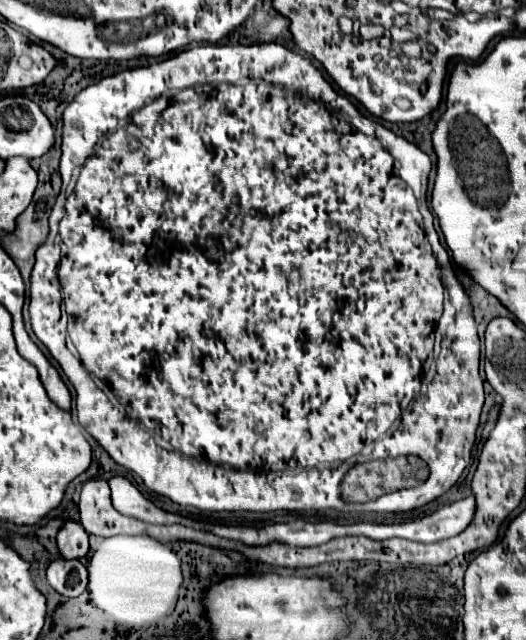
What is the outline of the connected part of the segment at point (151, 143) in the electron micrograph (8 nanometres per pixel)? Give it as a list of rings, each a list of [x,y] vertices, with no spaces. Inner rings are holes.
[[[272,42],[272,43],[259,43],[259,44],[252,44],[252,45],[246,45],[246,46],[244,46],[244,44],[202,44],[202,45],[198,45],[198,46],[196,46],[196,47],[194,47],[194,48],[186,48],[186,49],[184,49],[184,50],[182,50],[182,51],[180,51],[180,52],[178,52],[178,53],[176,53],[176,54],[174,54],[174,56],[172,56],[172,58],[166,58],[166,60],[162,60],[162,62],[156,62],[156,64],[150,64],[150,66],[140,66],[140,68],[132,68],[132,70],[124,70],[124,72],[118,72],[118,74],[112,74],[112,76],[106,76],[106,78],[102,78],[102,80],[100,80],[100,82],[96,82],[96,84],[92,84],[92,86],[88,86],[88,88],[84,88],[84,90],[82,90],[82,92],[78,92],[78,94],[76,94],[76,96],[74,96],[74,100],[72,100],[72,102],[70,102],[70,104],[68,104],[68,106],[66,106],[66,110],[64,110],[64,116],[62,116],[62,122],[64,122],[64,126],[62,126],[62,156],[60,156],[60,163],[59,163],[59,172],[60,172],[60,175],[61,175],[61,179],[62,179],[62,187],[61,187],[61,191],[60,191],[60,194],[59,194],[59,195],[58,195],[58,197],[57,197],[57,199],[56,199],[56,203],[55,203],[55,204],[54,204],[54,206],[53,206],[53,208],[52,208],[52,210],[53,210],[53,211],[52,211],[52,212],[51,212],[51,214],[50,214],[50,217],[49,217],[49,226],[50,226],[50,232],[49,232],[49,234],[48,234],[48,238],[46,238],[46,242],[44,242],[44,244],[42,244],[42,246],[40,246],[40,248],[38,248],[38,250],[36,250],[36,264],[34,264],[34,270],[32,270],[32,278],[30,278],[30,280],[32,280],[32,282],[30,282],[30,308],[28,308],[28,310],[30,310],[30,318],[32,318],[32,330],[34,330],[34,334],[36,334],[36,338],[38,338],[38,340],[40,340],[40,342],[42,342],[42,344],[44,344],[44,346],[46,346],[46,348],[48,348],[48,352],[50,352],[50,354],[52,354],[52,358],[54,358],[54,360],[56,360],[56,362],[58,362],[58,364],[60,364],[60,368],[62,368],[62,370],[64,370],[64,374],[66,374],[66,376],[68,376],[68,380],[70,380],[70,382],[72,382],[72,384],[74,384],[74,388],[76,388],[76,408],[77,408],[77,412],[78,412],[78,422],[79,422],[79,423],[80,423],[80,424],[82,424],[82,426],[84,426],[84,428],[86,428],[86,432],[88,432],[88,434],[90,434],[90,436],[92,436],[92,438],[94,438],[94,440],[96,440],[96,442],[98,442],[98,444],[100,444],[100,446],[102,446],[102,448],[104,448],[104,450],[106,450],[106,452],[108,452],[108,454],[110,454],[110,458],[112,458],[112,460],[114,460],[114,462],[116,462],[116,464],[120,464],[120,466],[124,466],[124,468],[128,468],[128,470],[132,470],[132,472],[136,472],[136,474],[138,474],[138,476],[140,476],[140,478],[142,478],[142,482],[144,482],[144,484],[146,484],[146,488],[148,488],[148,490],[152,490],[152,492],[156,492],[156,494],[162,494],[162,496],[166,496],[166,498],[170,498],[170,500],[172,500],[172,502],[176,502],[176,504],[180,504],[180,506],[194,506],[194,508],[198,508],[198,510],[202,510],[202,512],[276,512],[276,510],[290,510],[290,512],[300,512],[300,510],[314,510],[314,512],[320,512],[320,510],[330,510],[330,508],[332,508],[332,510],[338,510],[338,512],[352,512],[352,510],[356,510],[356,512],[408,512],[408,510],[414,510],[414,508],[420,508],[420,506],[426,506],[426,504],[428,504],[428,502],[432,502],[432,500],[436,500],[436,498],[438,498],[438,496],[442,496],[442,494],[444,494],[444,492],[448,492],[448,490],[450,490],[450,488],[452,488],[452,486],[454,486],[454,484],[456,484],[456,480],[458,480],[458,478],[460,478],[460,474],[462,474],[462,472],[464,472],[464,468],[466,468],[466,466],[468,466],[468,464],[470,464],[470,452],[472,452],[472,446],[474,446],[474,440],[476,440],[476,428],[478,428],[478,422],[480,422],[480,410],[482,410],[482,404],[484,404],[484,388],[482,388],[482,378],[480,378],[480,372],[478,372],[478,362],[480,362],[480,340],[478,340],[478,334],[476,334],[476,322],[474,322],[474,316],[472,316],[472,304],[470,304],[470,298],[468,298],[468,296],[466,296],[466,290],[464,290],[464,286],[462,286],[462,284],[460,284],[460,280],[458,280],[458,276],[456,276],[456,272],[454,272],[454,266],[452,266],[452,260],[450,260],[450,254],[448,254],[448,252],[446,252],[446,250],[444,250],[444,248],[442,248],[442,244],[440,244],[440,240],[438,240],[438,234],[436,234],[436,230],[434,230],[434,224],[432,224],[432,214],[430,214],[430,210],[428,210],[428,204],[426,204],[426,206],[424,206],[424,202],[426,202],[426,188],[428,188],[428,174],[430,174],[430,158],[428,158],[428,154],[424,154],[424,152],[422,152],[422,150],[420,150],[420,147],[419,147],[419,146],[418,146],[418,145],[417,145],[417,144],[416,144],[416,143],[414,143],[414,142],[408,142],[408,140],[406,140],[406,138],[402,138],[402,136],[396,136],[396,134],[394,134],[394,132],[390,132],[390,130],[386,130],[386,128],[384,128],[384,126],[380,126],[380,124],[374,124],[374,122],[368,122],[368,118],[366,118],[366,116],[362,116],[362,114],[360,114],[360,112],[358,112],[358,108],[356,108],[356,106],[354,106],[354,104],[352,104],[352,102],[350,102],[350,100],[348,100],[348,98],[346,98],[346,96],[342,96],[342,94],[338,94],[338,92],[334,92],[334,88],[332,88],[332,86],[330,86],[330,84],[328,84],[328,82],[326,82],[326,78],[324,78],[324,76],[322,76],[322,74],[320,74],[320,72],[318,72],[318,70],[316,70],[316,68],[314,68],[314,66],[312,66],[312,62],[310,62],[310,60],[308,60],[308,58],[306,58],[306,56],[300,56],[300,54],[294,54],[294,52],[290,52],[290,50],[286,50],[286,48],[284,48],[284,46],[280,46],[280,44],[278,44],[278,43],[274,43],[274,42]],[[76,168],[80,168],[80,174],[78,174],[78,182],[76,182],[76,186],[74,186],[74,190],[72,190],[72,194],[70,194],[70,196],[68,196],[68,198],[67,198],[67,196],[66,196],[66,189],[67,189],[67,188],[68,188],[68,184],[70,184],[70,180],[72,180],[72,174],[74,174],[74,172],[76,172]],[[442,284],[446,284],[446,288],[448,288],[448,294],[449,294],[449,299],[450,299],[450,302],[451,302],[451,304],[454,304],[454,306],[456,306],[456,310],[458,310],[458,314],[456,314],[456,318],[454,318],[454,326],[452,326],[452,328],[450,328],[450,330],[448,330],[448,332],[446,332],[446,334],[444,334],[444,336],[442,336],[442,352],[440,352],[440,356],[438,356],[438,362],[436,362],[436,376],[434,376],[434,380],[432,380],[432,382],[430,382],[430,384],[428,384],[428,386],[426,386],[426,396],[424,396],[424,394],[420,394],[420,386],[422,386],[422,378],[424,378],[424,372],[426,372],[426,370],[428,370],[428,368],[430,368],[430,366],[432,366],[432,348],[434,348],[434,324],[436,324],[436,326],[438,326],[438,320],[440,320],[440,314],[442,314],[442,290],[444,290],[444,286],[442,286]],[[62,296],[64,296],[64,304],[66,304],[66,312],[68,312],[68,314],[70,314],[70,326],[68,326],[68,331],[67,331],[67,323],[68,323],[68,320],[69,320],[69,317],[68,317],[68,315],[66,315],[66,312],[65,312],[65,310],[64,310],[64,307],[63,307],[63,303],[62,303]],[[68,334],[70,334],[70,338],[72,338],[72,344],[74,344],[74,346],[76,346],[76,350],[78,350],[78,354],[80,354],[80,358],[82,358],[82,362],[80,362],[80,358],[76,358],[76,356],[74,356],[74,354],[72,354],[72,352],[70,352],[70,350],[68,350],[68,346],[66,346],[66,338],[68,338]],[[408,454],[414,454],[414,456],[420,456],[420,458],[422,458],[422,460],[424,460],[424,462],[426,462],[426,464],[428,464],[428,468],[430,468],[430,478],[427,478],[427,480],[425,480],[425,481],[424,481],[424,482],[422,482],[422,483],[420,483],[420,486],[416,486],[416,488],[412,488],[412,492],[410,492],[410,490],[400,490],[400,492],[392,492],[392,494],[384,494],[384,496],[382,496],[382,498],[378,498],[378,500],[374,500],[374,502],[368,502],[368,504],[346,504],[346,502],[342,502],[342,498],[340,498],[340,482],[342,482],[342,478],[344,478],[344,474],[346,474],[346,472],[348,472],[348,470],[350,470],[350,468],[352,468],[352,466],[354,466],[354,464],[358,464],[358,462],[360,462],[360,460],[362,460],[362,462],[368,462],[368,460],[384,460],[384,458],[396,458],[396,456],[408,456]]]

